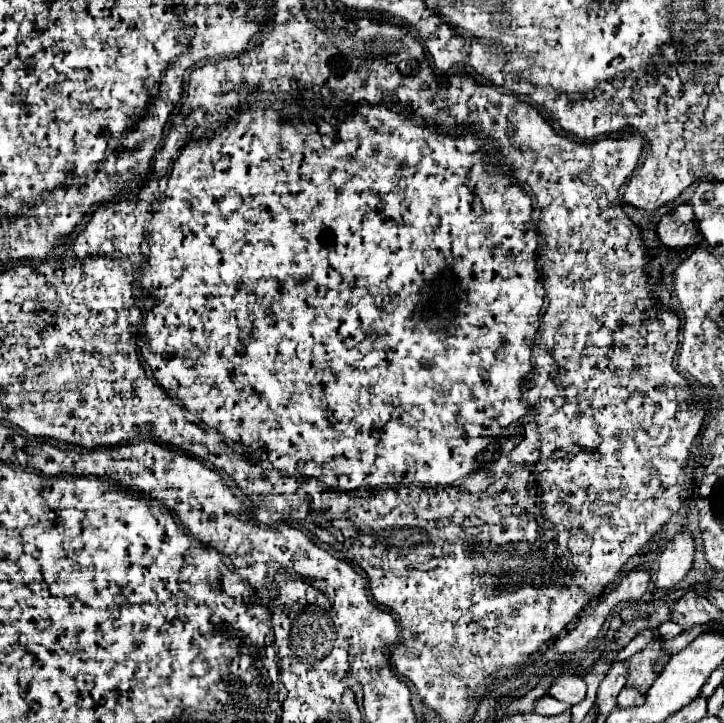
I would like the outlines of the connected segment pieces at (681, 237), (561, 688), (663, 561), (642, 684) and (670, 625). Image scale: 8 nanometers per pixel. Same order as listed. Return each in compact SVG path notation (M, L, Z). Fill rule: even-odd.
M680 205L672 213L664 215L658 223L656 233L662 245L670 249L686 249L702 239L694 225L694 215L690 205Z
M564 673L550 689L550 695L556 697L558 701L578 705L580 701L586 699L586 683L582 677L572 677Z
M688 533L676 535L668 543L664 553L660 555L654 587L664 589L664 591L668 591L670 587L676 587L686 577L686 573L690 571L692 555L694 555L692 537Z
M654 641L646 649L642 649L640 653L632 655L626 661L628 663L628 683L626 683L626 687L638 687L642 693L646 693L648 687L652 687L654 679L658 677L652 665L660 655L660 645L662 645L662 641Z
M671 621L663 623L658 630L663 640L673 639L681 632L683 632L682 628L679 625Z

